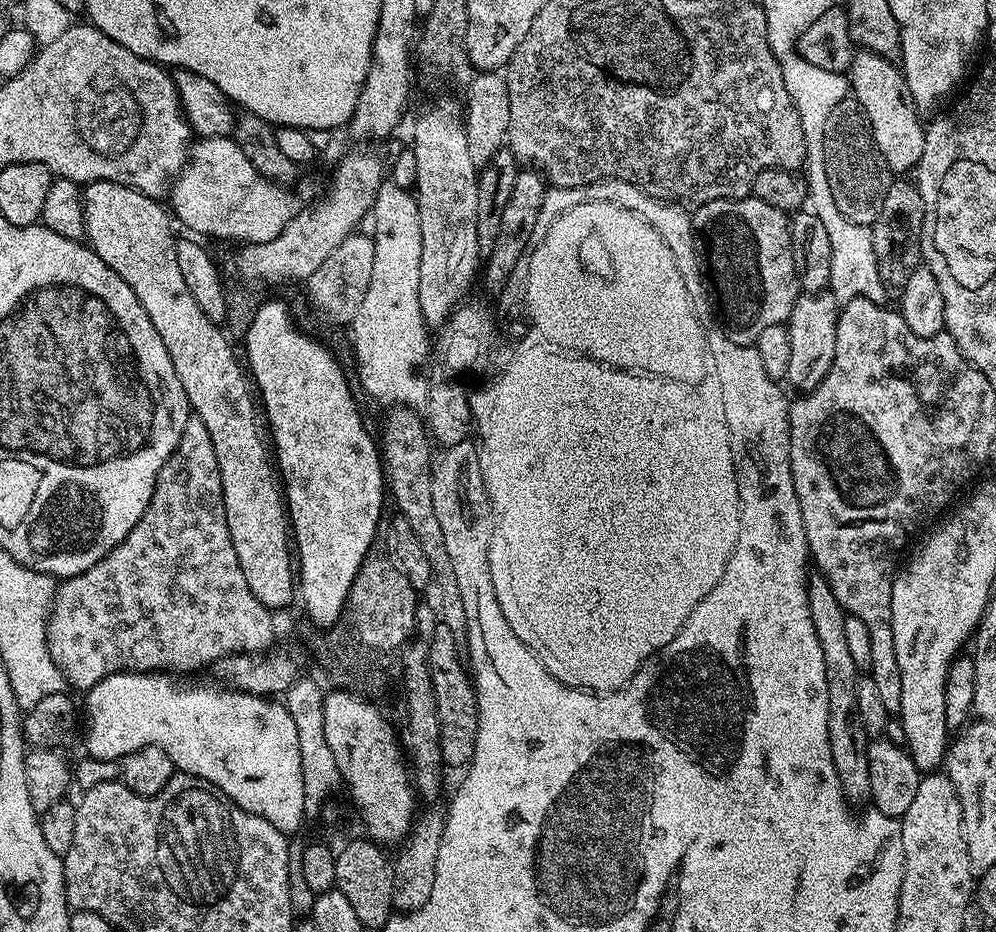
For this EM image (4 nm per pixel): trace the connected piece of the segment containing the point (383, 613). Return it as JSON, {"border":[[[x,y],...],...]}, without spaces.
{"border":[[[369,557],[361,567],[364,574],[355,576],[336,623],[321,632],[311,621],[304,620],[299,623],[298,632],[330,680],[331,687],[371,696],[401,677],[403,657],[400,651],[413,636],[418,592],[385,557]]]}

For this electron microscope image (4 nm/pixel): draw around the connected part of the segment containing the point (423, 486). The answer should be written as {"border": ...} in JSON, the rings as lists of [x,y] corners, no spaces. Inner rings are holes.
{"border":[[[397,407],[384,420],[384,433],[378,436],[378,444],[382,449],[382,467],[390,500],[396,503],[395,511],[406,522],[410,522],[410,530],[414,530],[414,538],[418,538],[418,546],[422,546],[422,554],[426,554],[428,564],[436,564],[436,576],[440,576],[440,584],[448,584],[452,580],[454,566],[450,566],[450,554],[446,554],[446,541],[442,539],[442,526],[438,526],[438,514],[434,514],[434,494],[432,493],[432,466],[434,454],[430,452],[430,435],[426,429],[421,413],[415,408]]]}

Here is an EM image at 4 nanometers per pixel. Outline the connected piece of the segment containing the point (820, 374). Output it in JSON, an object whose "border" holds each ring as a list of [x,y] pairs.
{"border":[[[828,290],[802,294],[794,302],[794,310],[786,321],[790,334],[790,370],[787,383],[793,384],[797,393],[815,390],[830,370],[834,362],[837,315],[838,303]]]}

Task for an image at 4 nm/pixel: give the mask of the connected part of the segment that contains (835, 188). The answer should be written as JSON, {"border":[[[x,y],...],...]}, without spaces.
{"border":[[[854,98],[838,102],[838,106],[830,110],[826,131],[822,134],[822,154],[826,158],[826,179],[838,210],[850,222],[870,226],[882,211],[882,202],[886,202],[886,190],[890,190],[894,173],[886,166],[874,142],[866,110],[862,110]]]}

